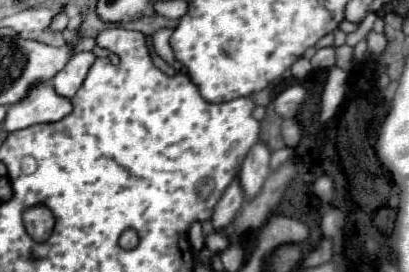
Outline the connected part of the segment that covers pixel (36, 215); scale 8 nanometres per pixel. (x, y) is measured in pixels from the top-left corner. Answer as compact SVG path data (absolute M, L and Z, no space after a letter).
M36 205L24 211L24 227L34 241L46 241L54 229L54 215L48 207Z

